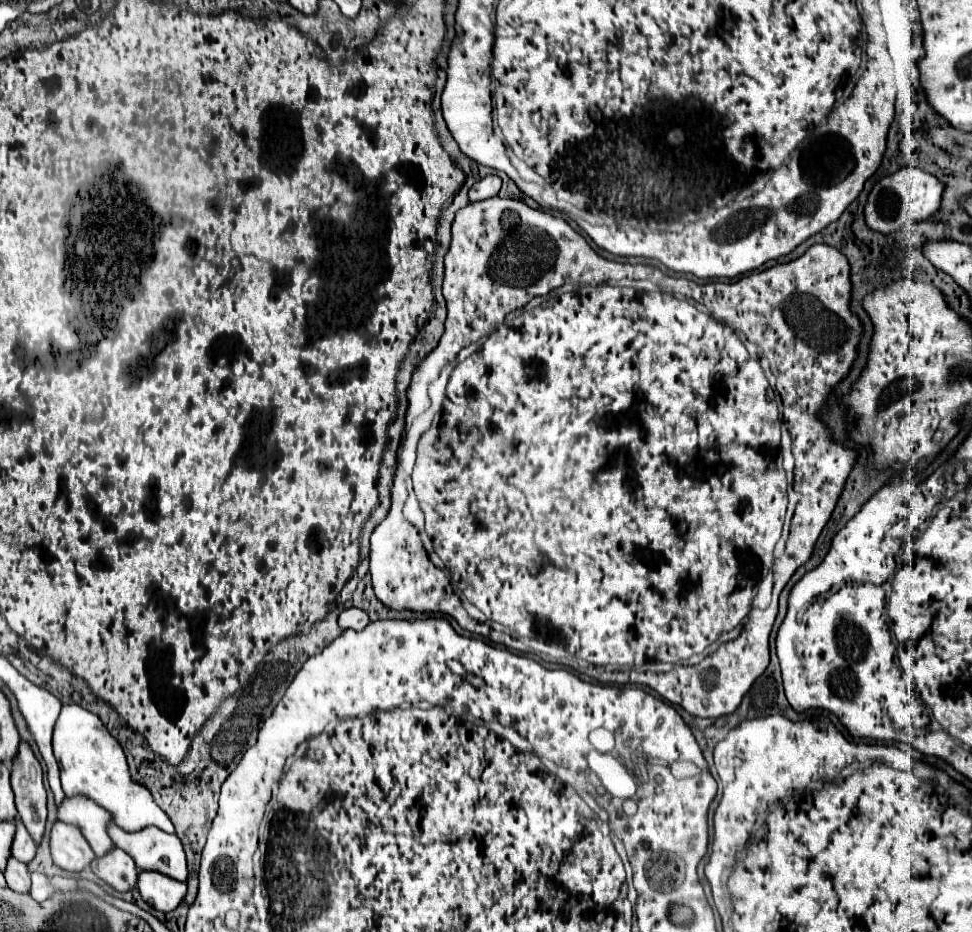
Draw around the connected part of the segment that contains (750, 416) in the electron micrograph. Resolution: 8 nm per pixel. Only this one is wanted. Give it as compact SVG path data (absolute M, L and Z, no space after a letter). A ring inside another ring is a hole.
M491 197L485 201L469 203L467 207L457 211L453 221L451 247L444 258L443 297L447 301L445 333L437 349L433 349L433 353L429 353L427 359L413 373L413 381L407 391L409 407L427 407L427 387L433 379L439 377L443 365L453 363L463 347L479 341L481 337L487 335L489 337L479 351L475 351L469 359L465 359L453 369L447 383L443 411L435 419L433 427L419 441L417 463L413 469L413 487L411 479L409 493L415 489L419 505L425 513L424 532L420 534L415 529L415 525L411 525L403 517L403 509L391 509L387 515L387 523L381 523L371 535L369 571L371 571L375 595L379 597L381 603L387 603L393 609L413 609L421 613L451 615L467 631L487 637L493 643L503 643L509 649L535 654L545 662L569 666L580 674L595 677L601 683L613 681L613 683L647 685L653 691L657 691L663 699L683 707L687 713L695 717L723 717L739 707L743 695L751 689L755 679L763 675L763 671L767 669L769 635L777 617L779 595L787 585L787 581L791 579L791 575L811 557L813 545L821 535L821 529L829 521L831 511L843 491L845 479L851 473L851 467L857 459L857 453L853 449L831 443L831 437L827 435L823 423L819 423L815 413L825 403L829 391L849 373L849 367L857 355L855 349L861 337L861 323L849 311L849 299L851 299L849 263L843 253L839 253L835 247L829 247L825 243L809 247L807 253L795 261L779 263L771 269L765 269L763 273L741 277L731 285L720 282L718 279L722 277L711 277L716 280L705 284L695 283L692 280L693 273L673 271L665 267L663 261L653 257L641 258L644 258L645 263L637 263L637 265L607 261L599 257L583 239L583 235L573 231L565 219L531 209L529 205L517 199ZM767 557L771 557L773 571L768 571L761 579L763 571L771 567L765 565ZM441 561L451 573L455 585L463 591L463 595L465 597L469 595L468 604L461 603L461 597L451 587L449 577L441 569L437 569L442 565ZM745 615L747 615L747 623L743 625L739 637L721 643L719 635L737 627L739 619L743 619ZM649 661L657 661L656 673L650 671L650 665L645 665Z

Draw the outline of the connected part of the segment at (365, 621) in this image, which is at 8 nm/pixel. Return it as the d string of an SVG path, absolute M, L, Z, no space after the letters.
M357 607L345 609L345 611L341 611L341 615L339 615L339 627L341 627L341 629L363 631L369 623L371 623L369 615L367 615L363 609L357 609Z

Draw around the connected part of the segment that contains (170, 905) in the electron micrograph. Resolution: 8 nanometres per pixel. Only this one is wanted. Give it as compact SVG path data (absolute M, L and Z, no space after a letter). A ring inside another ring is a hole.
M139 871L137 889L145 903L159 911L173 911L185 897L187 885L159 871Z

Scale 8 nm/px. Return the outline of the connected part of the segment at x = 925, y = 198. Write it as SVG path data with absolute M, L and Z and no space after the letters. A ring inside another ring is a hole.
M915 167L899 169L897 173L883 177L871 189L867 205L865 205L865 221L873 231L879 231L879 233L897 231L913 221L931 217L939 209L941 193L943 193L943 185L939 183L937 177L933 177L921 169L915 169Z

